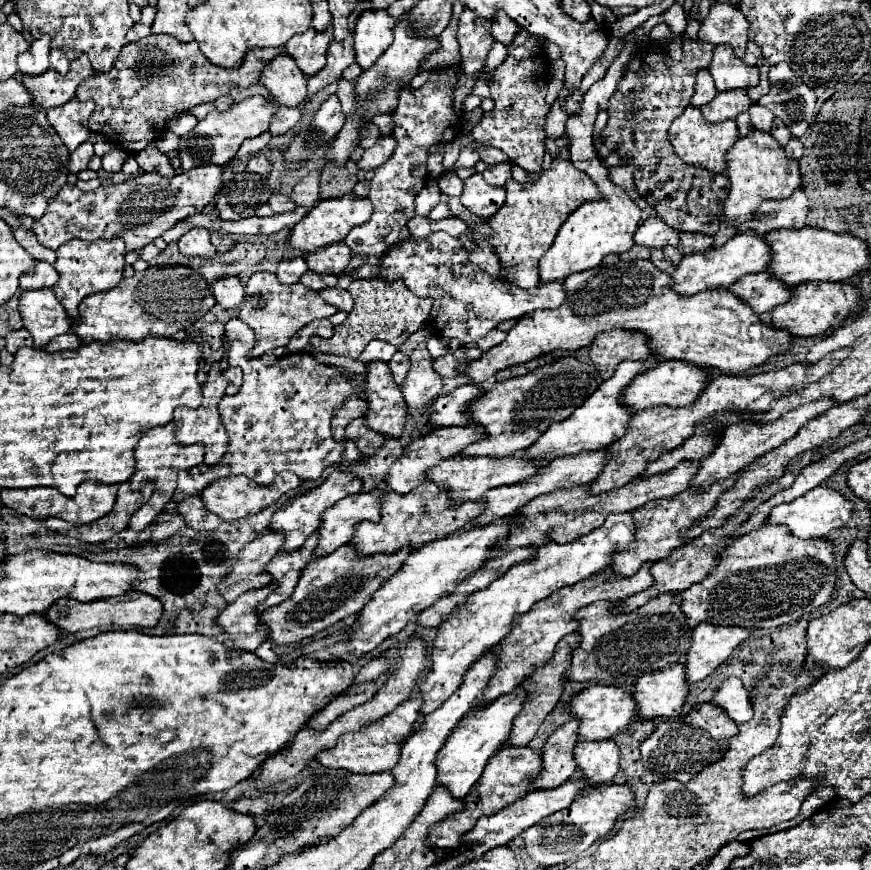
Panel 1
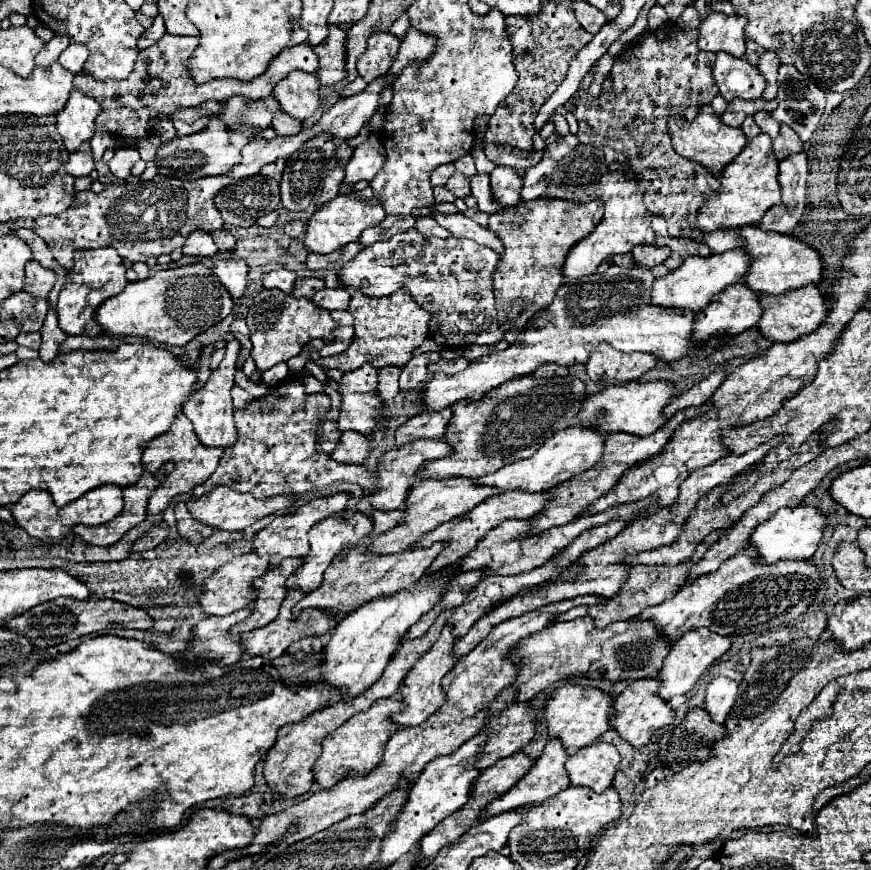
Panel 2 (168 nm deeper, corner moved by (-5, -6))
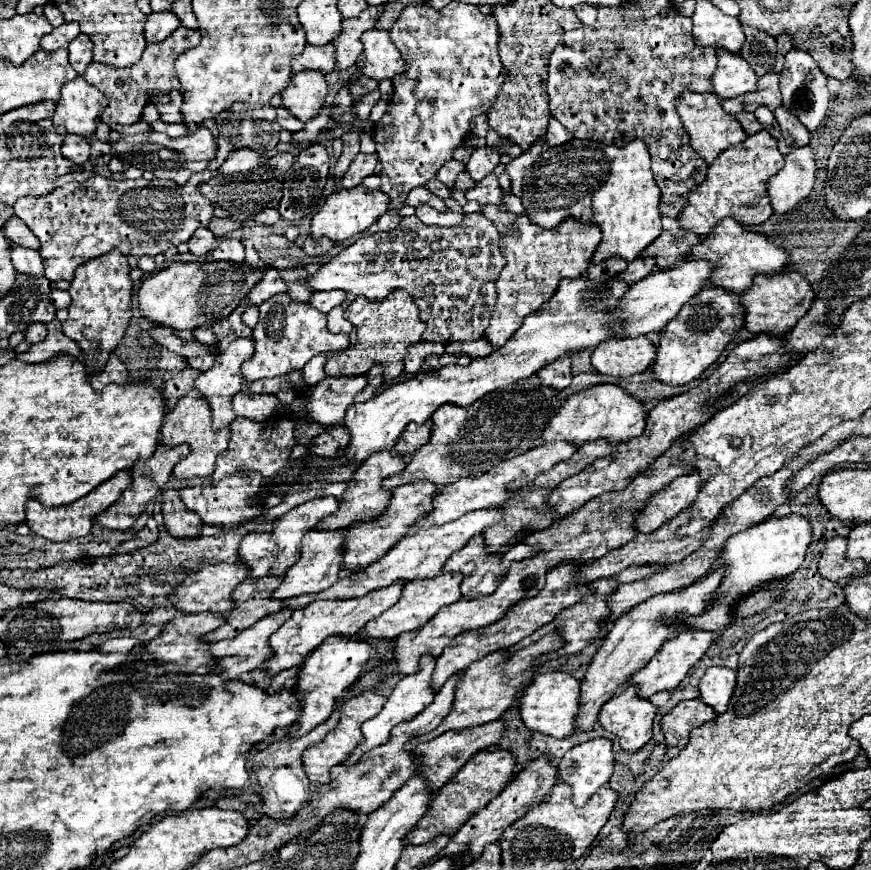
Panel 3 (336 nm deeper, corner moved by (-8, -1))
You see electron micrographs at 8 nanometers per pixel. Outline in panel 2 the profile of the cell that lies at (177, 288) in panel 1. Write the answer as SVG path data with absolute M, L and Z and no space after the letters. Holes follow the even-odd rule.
M203 264L193 266L181 266L181 268L169 268L169 270L157 270L145 280L131 282L125 286L125 290L109 300L105 300L97 312L95 320L103 328L103 334L107 336L123 336L123 338L141 338L145 342L155 340L169 346L185 346L191 342L197 334L209 330L223 318L227 318L233 310L233 300L221 284L217 284L217 276L213 276L213 270Z

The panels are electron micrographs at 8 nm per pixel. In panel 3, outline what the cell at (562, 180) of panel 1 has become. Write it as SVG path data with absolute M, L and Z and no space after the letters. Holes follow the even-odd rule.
M484 205L482 213L498 227L502 255L508 261L496 281L496 309L484 333L488 343L494 349L500 349L514 335L514 331L520 329L524 317L538 311L556 293L560 279L576 279L586 273L602 235L600 227L590 223L584 225L576 219L566 219L560 227L544 231L542 227L528 223L526 215L512 215L492 205Z

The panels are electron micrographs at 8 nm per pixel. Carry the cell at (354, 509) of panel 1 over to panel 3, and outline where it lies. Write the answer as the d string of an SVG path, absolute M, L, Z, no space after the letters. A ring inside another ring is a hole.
M308 531L300 543L300 559L284 573L280 587L272 593L272 599L290 599L304 593L320 593L336 583L342 569L342 543L346 531Z

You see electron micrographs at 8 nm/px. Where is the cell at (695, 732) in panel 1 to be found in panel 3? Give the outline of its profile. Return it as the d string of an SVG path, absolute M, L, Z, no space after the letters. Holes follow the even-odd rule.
M700 699L680 701L676 707L672 707L662 717L662 733L670 747L684 749L688 743L690 731L696 725L702 725L702 723L714 721L714 719L716 719L716 713L712 711L712 707L708 707Z

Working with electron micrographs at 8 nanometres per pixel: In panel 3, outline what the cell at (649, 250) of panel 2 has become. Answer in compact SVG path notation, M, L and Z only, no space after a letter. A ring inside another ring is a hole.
M636 257L634 261L628 263L628 269L620 275L620 279L632 285L632 283L644 279L646 275L650 275L652 269L654 269L654 263L656 263L656 261L654 261L652 257Z

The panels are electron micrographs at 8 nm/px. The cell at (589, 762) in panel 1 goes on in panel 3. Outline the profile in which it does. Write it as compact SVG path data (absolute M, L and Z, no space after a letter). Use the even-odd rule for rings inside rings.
M598 737L572 747L558 765L558 775L572 787L572 801L580 807L614 773L612 741Z

